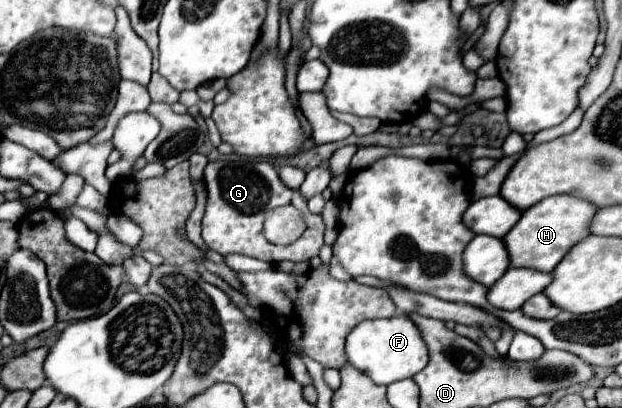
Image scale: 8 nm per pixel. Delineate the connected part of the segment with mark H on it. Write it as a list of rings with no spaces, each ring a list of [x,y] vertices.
[[[553,195],[525,209],[519,223],[503,237],[511,255],[511,267],[533,267],[537,271],[553,271],[571,247],[591,235],[589,225],[597,209],[597,205],[575,195]]]

